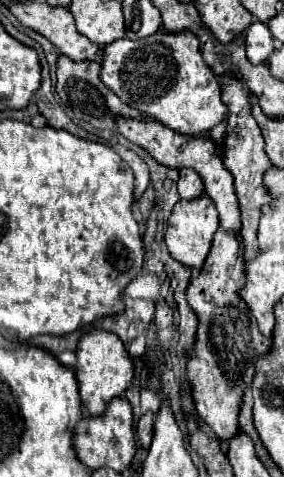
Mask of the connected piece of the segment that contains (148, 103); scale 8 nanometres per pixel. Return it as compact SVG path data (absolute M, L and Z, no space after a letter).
M162 32L140 40L122 38L104 50L102 82L128 106L152 116L180 134L204 134L228 118L220 84L202 60L200 42L192 32Z

